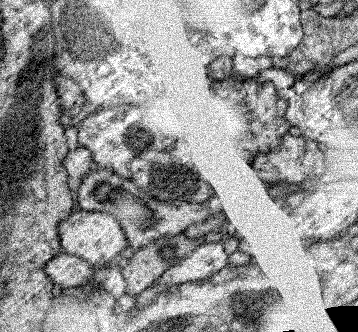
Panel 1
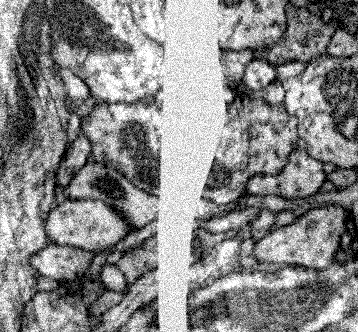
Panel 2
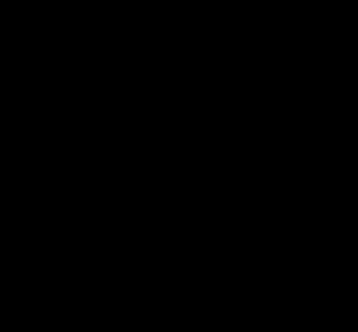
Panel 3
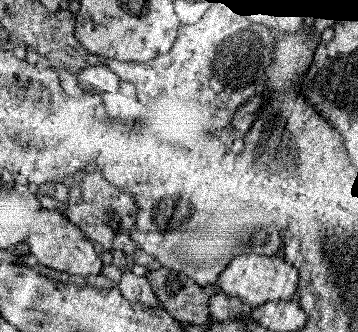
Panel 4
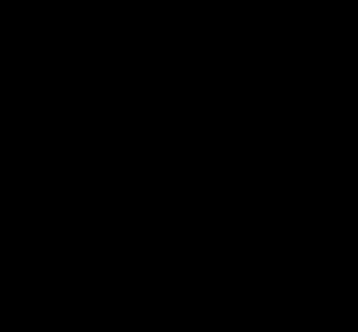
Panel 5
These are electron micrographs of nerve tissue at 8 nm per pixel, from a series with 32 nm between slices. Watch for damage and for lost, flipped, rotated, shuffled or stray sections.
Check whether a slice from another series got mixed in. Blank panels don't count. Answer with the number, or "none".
none

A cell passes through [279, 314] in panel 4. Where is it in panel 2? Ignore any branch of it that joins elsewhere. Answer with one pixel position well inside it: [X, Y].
[62, 264]

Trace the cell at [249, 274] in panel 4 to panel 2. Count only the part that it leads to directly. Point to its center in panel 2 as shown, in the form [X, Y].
[90, 225]

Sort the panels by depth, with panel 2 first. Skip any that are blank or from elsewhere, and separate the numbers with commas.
2, 1, 4

